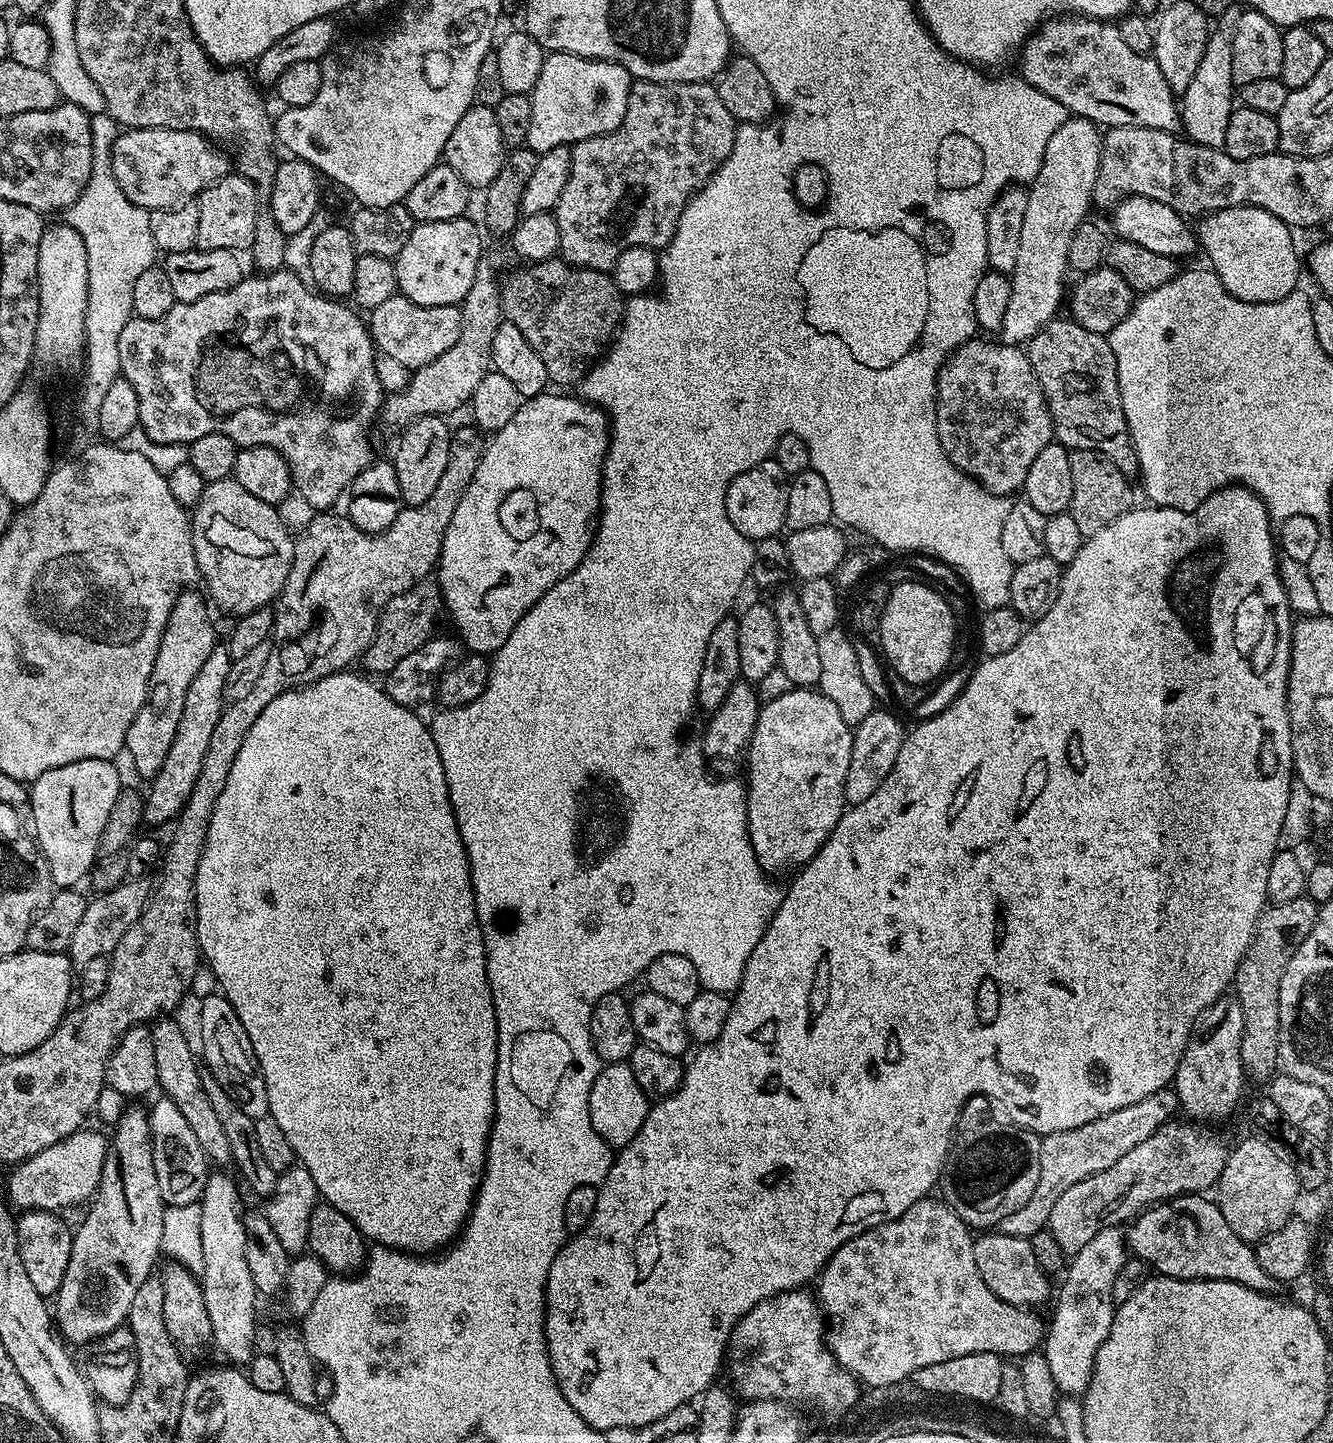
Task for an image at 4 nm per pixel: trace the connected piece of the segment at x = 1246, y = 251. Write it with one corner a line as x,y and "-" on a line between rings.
1248,205
1228,207
1207,213
1199,224
1196,228
1199,247
1232,297
1251,304
1265,304
1280,301
1299,287
1302,260
1296,254
1293,231
1269,211

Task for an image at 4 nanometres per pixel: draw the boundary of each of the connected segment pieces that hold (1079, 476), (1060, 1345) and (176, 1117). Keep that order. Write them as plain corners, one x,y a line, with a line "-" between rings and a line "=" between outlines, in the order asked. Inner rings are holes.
1094,450
1073,451
1070,455
1070,478
1074,478
1074,494
1067,511
1074,518
1078,530
1082,530
1085,538
1098,534
1098,530
1102,530
1102,526
1110,526
1110,522
1114,522
1114,518
1126,514
1133,507
1132,488
1128,485
1131,484
1129,477
1124,476
1122,470
1118,470
1118,466
1114,466
1114,462
1110,462
1110,458
1106,458
1106,454
=
1119,1227
1107,1228
1094,1234
1082,1250
1075,1252
1062,1273
1060,1297
1056,1300
1052,1321
1047,1321
1042,1351
1046,1362
1050,1362
1056,1391
1065,1397
1083,1397
1088,1388
1096,1355
1102,1342
1106,1342
1106,1334
1110,1334
1112,1318
1116,1315
1117,1305
1112,1298
1114,1278
1129,1256
1125,1233
=
160,1098
160,1101
150,1108
148,1121
152,1135
154,1174
158,1174
158,1190
162,1194
165,1205
186,1206
187,1203
199,1201
210,1175
210,1162
202,1154
202,1146
198,1146
198,1137
194,1135
194,1130
190,1130
186,1117
178,1110
178,1106
174,1106
174,1102
170,1102
167,1098

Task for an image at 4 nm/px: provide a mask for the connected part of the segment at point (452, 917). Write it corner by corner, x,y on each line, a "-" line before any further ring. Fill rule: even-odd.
352,670
336,672
333,676
322,678
316,684
294,688
274,698
274,702
270,702
270,706
266,706
266,710
258,714
258,722
250,726
250,734
246,734
246,742
242,742
242,750
238,750
234,766
230,766
226,787
222,789
222,794
218,794
218,802
214,802
214,814
210,814
210,830
206,834
196,875
196,941
203,963
212,971
213,978
220,983
219,991
228,999
230,1006
234,1006
234,1014
238,1014
238,1022
242,1022
250,1038
250,1046
254,1046
254,1054
260,1063
260,1073
266,1082
268,1115
274,1118
274,1122
278,1122
282,1134
286,1134
286,1142
290,1142
290,1146
296,1151
297,1161
303,1168
310,1170
310,1178
314,1178
314,1186
323,1203
333,1204
338,1210
342,1210
342,1214
346,1214
346,1218
354,1222
365,1241
373,1245
396,1248
409,1254
432,1254
441,1246
451,1245
463,1232
464,1225
468,1223
468,1215
472,1212
472,1204
476,1200
476,1191
480,1188
480,1177
484,1175
484,1157
488,1155
488,1134
492,1130
492,1122
496,1115
498,1030
492,987
486,970
484,939
474,902
470,862
460,837
458,822
454,818
446,786
446,774
442,770
442,758
438,758
438,746
434,746
432,729
425,721
423,724
416,715
413,709
398,706
398,702
387,696
379,683
371,684
370,681
355,676

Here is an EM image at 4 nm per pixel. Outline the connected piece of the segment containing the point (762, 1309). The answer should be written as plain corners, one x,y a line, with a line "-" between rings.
804,1288
766,1298
740,1317
728,1340
726,1360
727,1371
732,1371
731,1387
745,1401
787,1396
812,1400
824,1412
835,1414
848,1408
862,1391
860,1381
836,1361
828,1346
826,1320
817,1297

